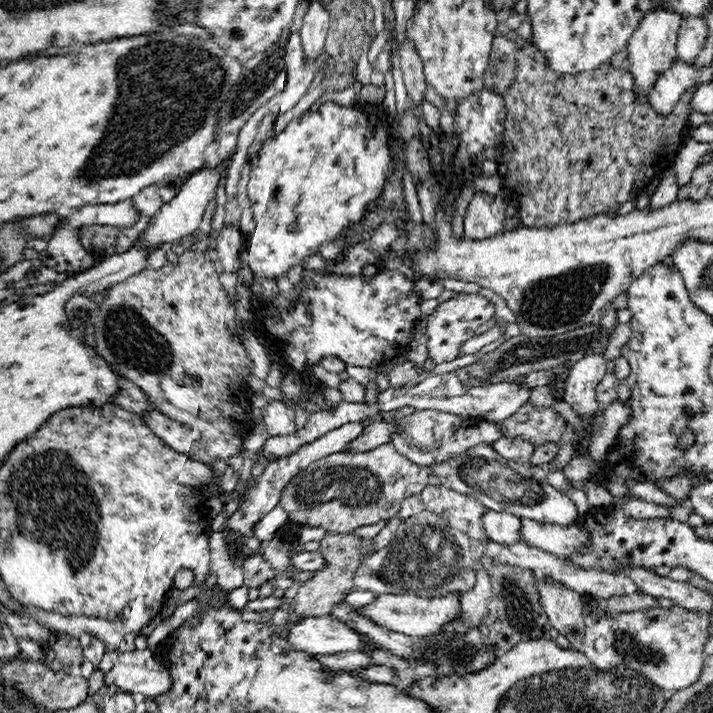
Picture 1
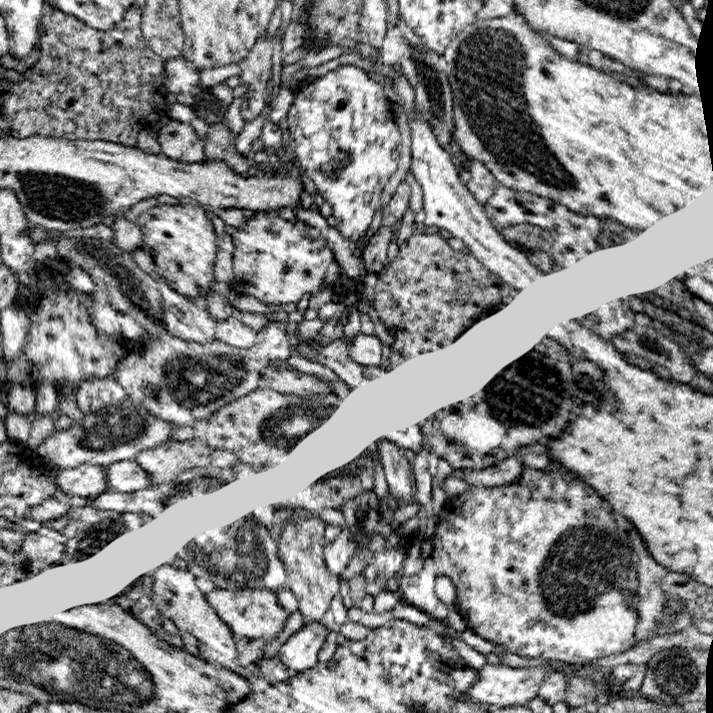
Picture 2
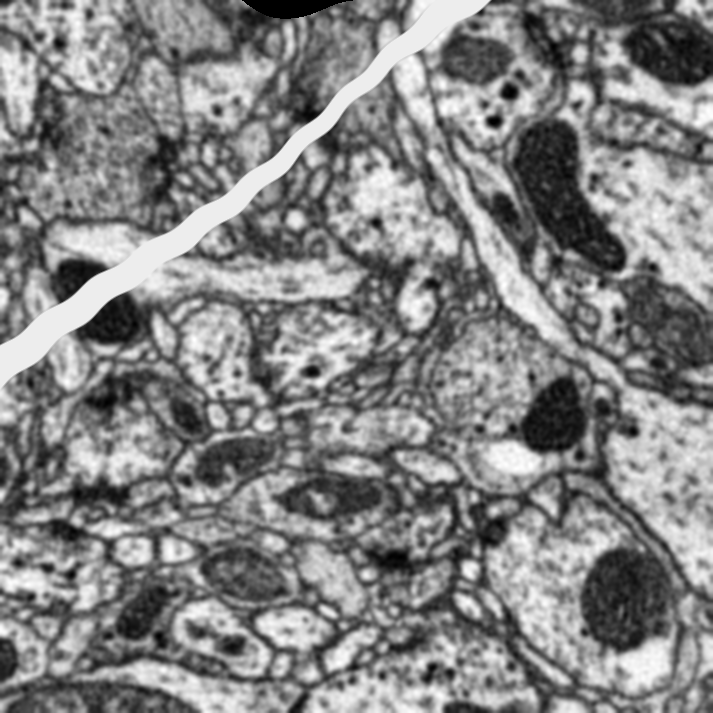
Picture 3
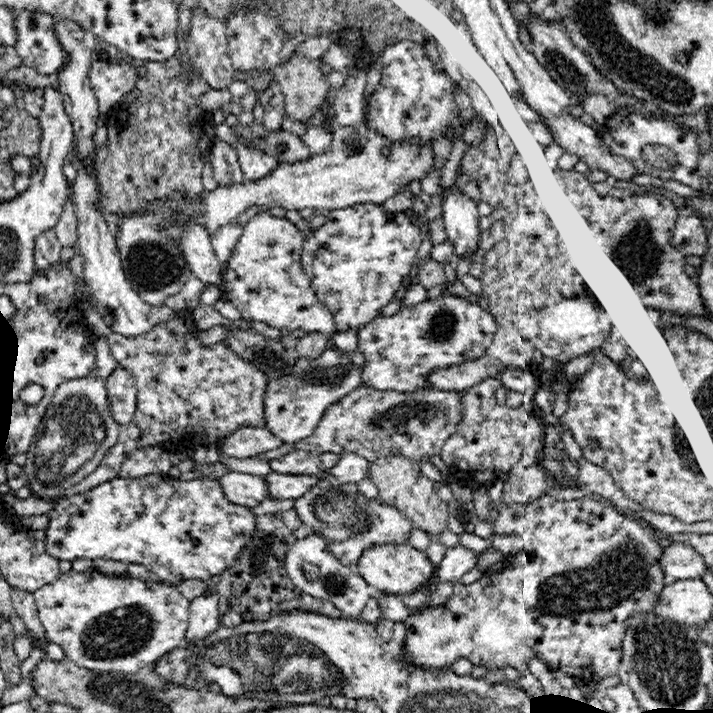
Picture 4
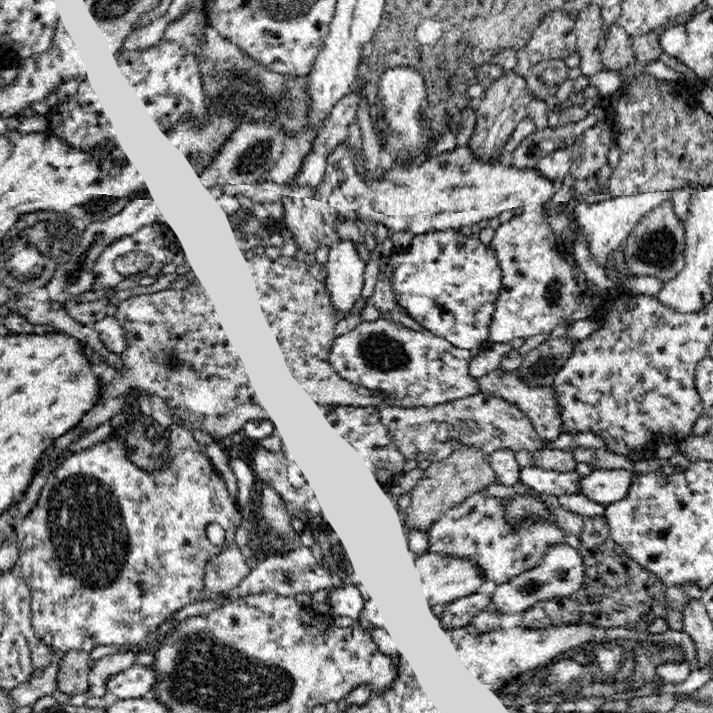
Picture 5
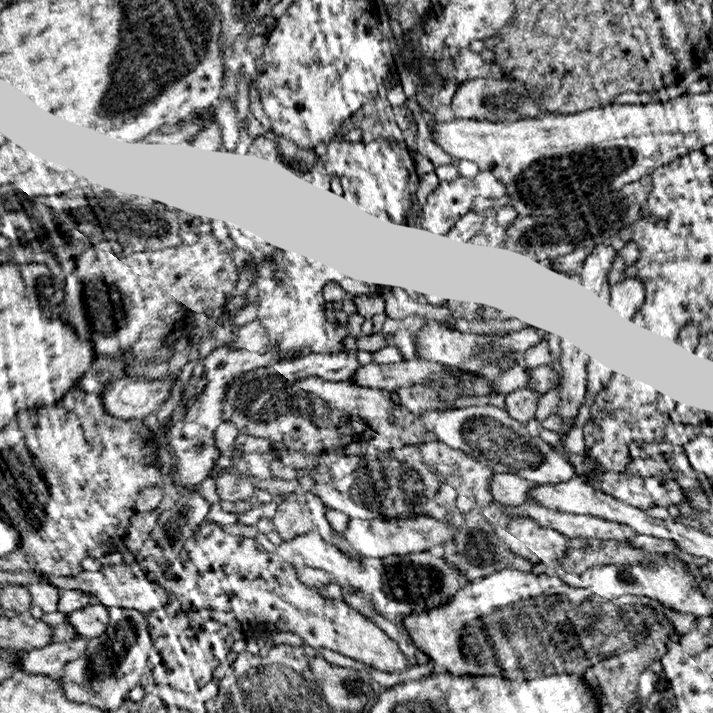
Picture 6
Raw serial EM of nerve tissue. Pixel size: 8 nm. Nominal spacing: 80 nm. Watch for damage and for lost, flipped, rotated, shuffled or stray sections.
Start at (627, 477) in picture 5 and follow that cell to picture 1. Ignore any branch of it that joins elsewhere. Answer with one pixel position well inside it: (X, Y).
(558, 541)

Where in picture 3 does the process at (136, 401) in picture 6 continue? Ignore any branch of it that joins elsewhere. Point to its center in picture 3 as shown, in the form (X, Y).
(548, 495)

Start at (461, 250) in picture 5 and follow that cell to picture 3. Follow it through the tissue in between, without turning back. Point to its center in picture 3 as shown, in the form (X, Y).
(317, 348)

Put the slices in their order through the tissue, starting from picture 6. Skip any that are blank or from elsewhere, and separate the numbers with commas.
6, 1, 2, 3, 4, 5

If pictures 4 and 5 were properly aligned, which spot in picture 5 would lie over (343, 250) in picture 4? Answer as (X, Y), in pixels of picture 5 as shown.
(456, 272)

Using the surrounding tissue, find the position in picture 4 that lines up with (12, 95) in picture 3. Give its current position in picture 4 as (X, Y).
(69, 73)

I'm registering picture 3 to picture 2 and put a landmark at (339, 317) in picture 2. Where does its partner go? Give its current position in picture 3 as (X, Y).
(387, 397)

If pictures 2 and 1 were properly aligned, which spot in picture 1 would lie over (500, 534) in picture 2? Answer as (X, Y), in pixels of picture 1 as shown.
(143, 481)

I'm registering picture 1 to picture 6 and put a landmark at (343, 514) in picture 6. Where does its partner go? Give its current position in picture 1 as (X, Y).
(378, 594)

